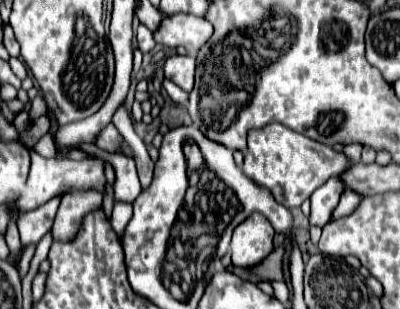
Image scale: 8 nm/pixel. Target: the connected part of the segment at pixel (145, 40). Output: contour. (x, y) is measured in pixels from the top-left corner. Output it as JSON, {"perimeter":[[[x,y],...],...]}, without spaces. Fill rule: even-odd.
{"perimeter":[[[144,24],[138,26],[138,30],[136,30],[136,40],[138,40],[138,48],[140,48],[142,52],[150,52],[150,50],[154,48],[154,44],[156,44],[152,30],[148,30]]]}

